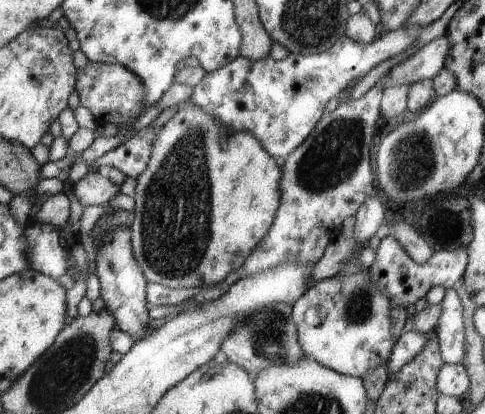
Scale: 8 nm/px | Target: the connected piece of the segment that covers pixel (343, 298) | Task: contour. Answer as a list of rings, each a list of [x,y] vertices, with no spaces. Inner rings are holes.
[[[364,269],[360,275],[336,276],[318,281],[308,287],[293,306],[292,318],[298,327],[298,339],[303,354],[322,366],[343,375],[361,378],[368,370],[384,364],[390,358],[390,348],[395,346],[390,336],[391,302],[379,289],[369,270]]]

